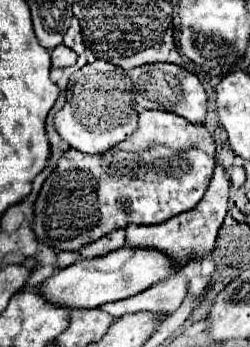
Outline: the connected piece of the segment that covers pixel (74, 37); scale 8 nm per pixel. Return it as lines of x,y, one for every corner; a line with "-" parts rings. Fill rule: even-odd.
72,18
72,24
64,36
64,44
68,48
72,48
76,54
82,54
86,50
84,42
82,42
82,36
80,36
80,24
78,24
78,18

